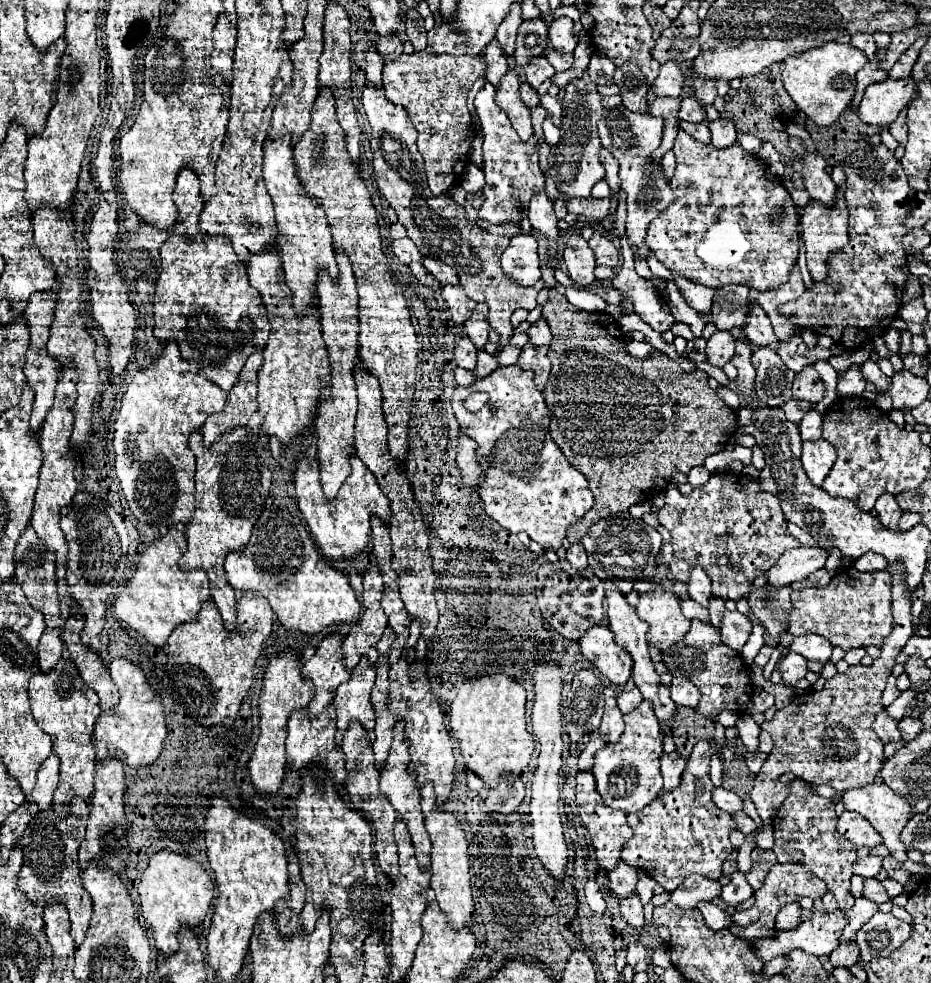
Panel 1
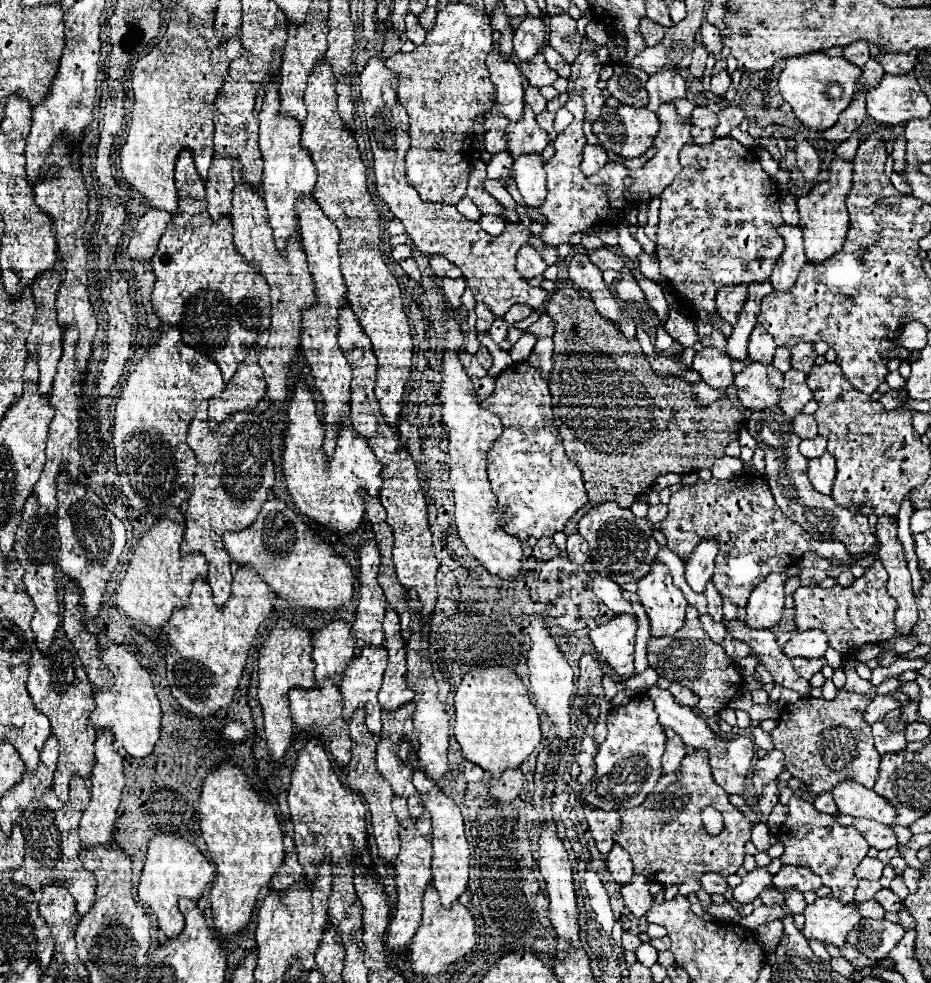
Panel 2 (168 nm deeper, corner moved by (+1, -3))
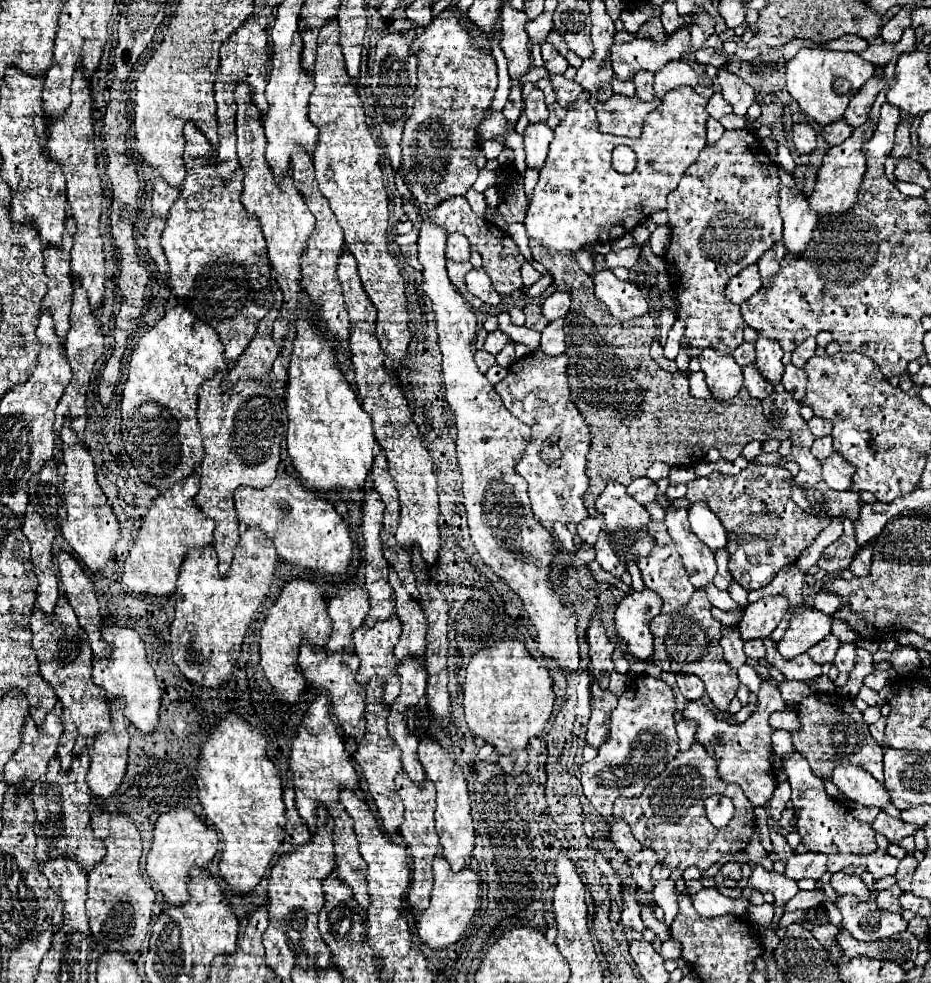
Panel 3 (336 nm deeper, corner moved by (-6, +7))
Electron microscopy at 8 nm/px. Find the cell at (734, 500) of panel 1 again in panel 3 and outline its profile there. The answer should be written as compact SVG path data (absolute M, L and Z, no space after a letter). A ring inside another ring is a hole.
M752 461L738 475L710 473L688 483L686 497L690 503L704 501L720 517L728 533L730 573L748 591L766 587L784 565L796 563L802 551L830 523L829 518L814 517L792 501L792 475L782 465Z

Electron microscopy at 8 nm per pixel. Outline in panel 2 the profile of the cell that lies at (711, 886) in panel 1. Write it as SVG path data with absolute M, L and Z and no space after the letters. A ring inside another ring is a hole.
M705 873L701 877L701 889L705 889L709 895L713 893L725 893L729 887L727 887L727 881L721 877L721 875L715 875L715 873Z

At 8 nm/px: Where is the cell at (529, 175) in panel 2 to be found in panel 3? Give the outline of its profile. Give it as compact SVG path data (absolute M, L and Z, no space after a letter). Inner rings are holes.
M528 123L524 131L524 145L526 145L526 165L540 169L546 161L548 145L554 139L554 131L544 123Z

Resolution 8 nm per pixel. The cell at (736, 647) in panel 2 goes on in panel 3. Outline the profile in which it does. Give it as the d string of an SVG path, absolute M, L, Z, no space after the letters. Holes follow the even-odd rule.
M746 641L744 651L750 659L764 659L766 657L766 647L762 641Z

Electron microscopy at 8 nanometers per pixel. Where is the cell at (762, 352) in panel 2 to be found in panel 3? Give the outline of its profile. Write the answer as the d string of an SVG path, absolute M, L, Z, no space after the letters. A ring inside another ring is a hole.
M758 337L758 341L756 341L756 369L774 387L778 387L782 383L782 373L784 373L782 355L784 355L784 351L780 349L780 345L776 341Z

